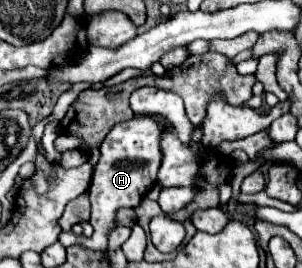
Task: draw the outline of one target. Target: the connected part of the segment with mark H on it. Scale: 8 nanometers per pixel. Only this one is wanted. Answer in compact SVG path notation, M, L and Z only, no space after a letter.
M133 116L127 122L115 124L101 144L101 158L95 166L89 198L91 198L91 224L95 228L91 238L71 238L71 232L61 232L59 240L63 246L83 244L89 250L107 250L107 232L115 226L115 210L121 206L135 208L147 196L151 186L157 182L161 166L159 138L169 132L169 126L157 122L153 116Z

